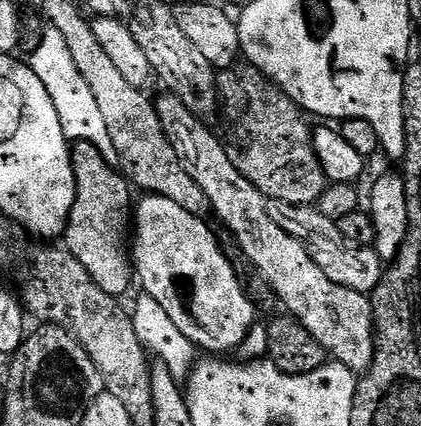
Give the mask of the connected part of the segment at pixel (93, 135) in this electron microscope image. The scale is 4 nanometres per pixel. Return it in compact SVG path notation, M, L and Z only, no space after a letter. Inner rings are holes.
M52 27L46 28L37 50L33 53L31 64L35 75L39 75L39 83L47 87L47 95L51 95L51 103L55 103L55 111L59 111L59 123L63 123L63 135L69 140L86 141L95 147L112 166L117 165L117 152L115 143L111 143L111 135L107 135L107 122L103 119L103 111L95 104L95 95L91 87L87 87L87 79L75 67L75 59L71 57L71 50L67 47L67 39Z

